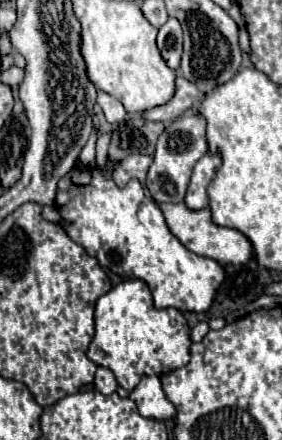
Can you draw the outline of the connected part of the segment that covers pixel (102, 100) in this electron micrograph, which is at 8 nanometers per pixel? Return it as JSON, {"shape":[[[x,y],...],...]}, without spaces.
{"shape":[[[99,91],[97,103],[101,105],[101,109],[103,109],[103,113],[105,113],[105,119],[107,119],[109,123],[119,123],[119,121],[125,117],[125,107],[123,107],[117,99],[113,99],[111,95]]]}

